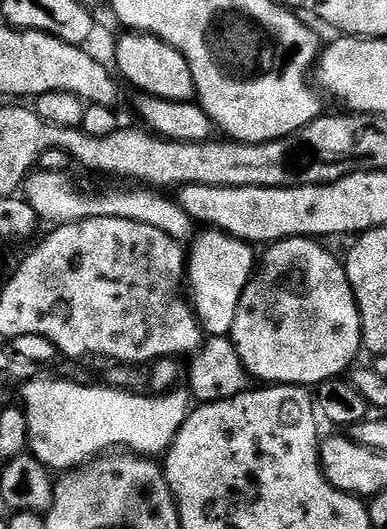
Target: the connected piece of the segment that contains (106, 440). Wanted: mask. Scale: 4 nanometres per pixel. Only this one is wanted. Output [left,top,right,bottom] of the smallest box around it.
[23,377,191,473]

